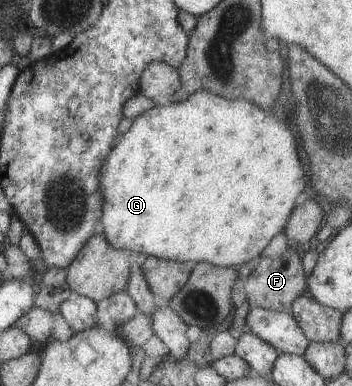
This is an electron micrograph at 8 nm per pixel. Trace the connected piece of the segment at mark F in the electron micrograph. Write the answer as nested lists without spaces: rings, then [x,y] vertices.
[[[288,247],[278,257],[269,259],[268,257],[262,257],[260,262],[246,278],[246,283],[240,287],[240,291],[246,296],[246,301],[253,306],[264,307],[264,309],[270,309],[277,312],[288,311],[290,304],[302,293],[306,292],[306,273],[303,270],[301,264],[301,252]]]

